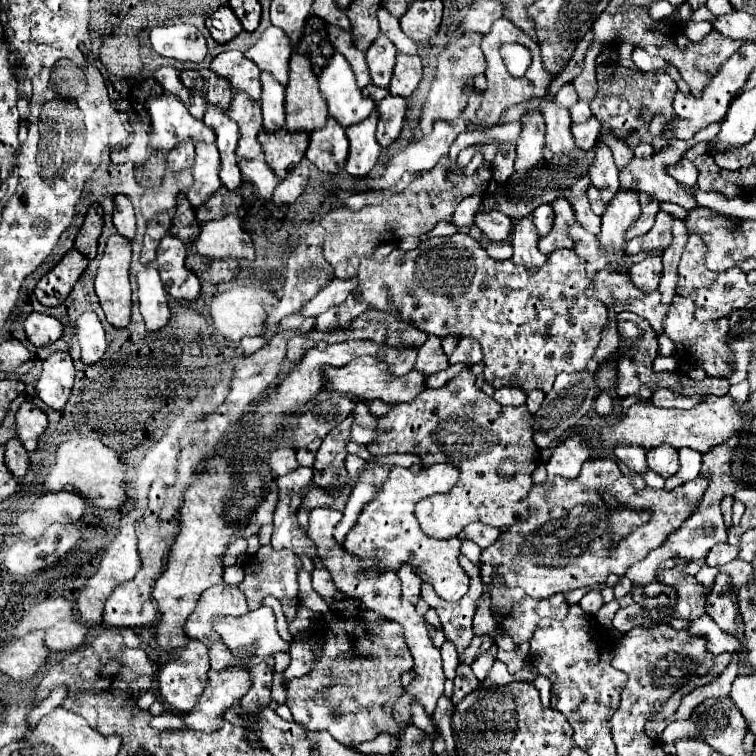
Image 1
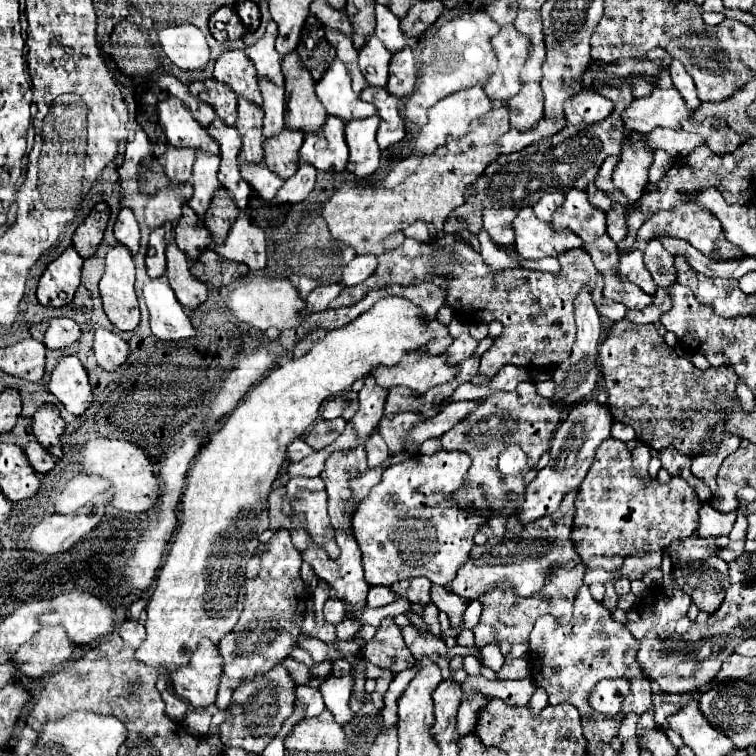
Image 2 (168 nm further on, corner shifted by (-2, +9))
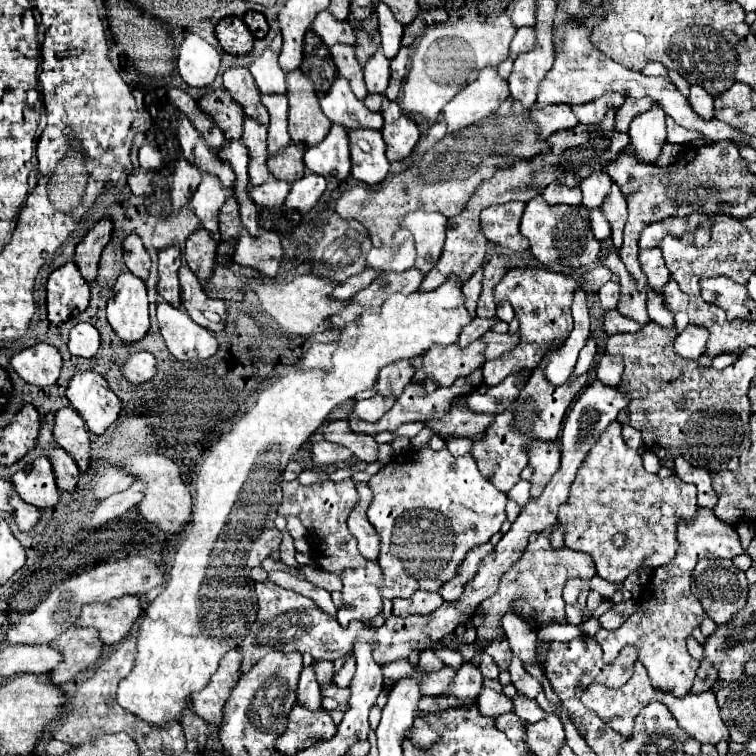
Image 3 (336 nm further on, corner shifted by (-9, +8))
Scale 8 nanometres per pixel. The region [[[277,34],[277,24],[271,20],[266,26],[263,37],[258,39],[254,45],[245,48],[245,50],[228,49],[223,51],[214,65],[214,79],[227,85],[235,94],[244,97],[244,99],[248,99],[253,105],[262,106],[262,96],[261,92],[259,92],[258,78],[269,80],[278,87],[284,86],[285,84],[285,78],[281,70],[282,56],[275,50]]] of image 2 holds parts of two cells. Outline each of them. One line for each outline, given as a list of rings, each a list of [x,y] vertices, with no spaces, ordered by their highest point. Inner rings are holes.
[[[271,20],[266,26],[263,37],[254,45],[245,48],[244,53],[255,65],[258,78],[264,78],[281,87],[285,84],[285,78],[281,70],[282,56],[275,50],[277,34],[277,24]]]
[[[225,50],[214,65],[214,79],[224,83],[238,96],[262,106],[255,65],[248,60],[244,50]]]

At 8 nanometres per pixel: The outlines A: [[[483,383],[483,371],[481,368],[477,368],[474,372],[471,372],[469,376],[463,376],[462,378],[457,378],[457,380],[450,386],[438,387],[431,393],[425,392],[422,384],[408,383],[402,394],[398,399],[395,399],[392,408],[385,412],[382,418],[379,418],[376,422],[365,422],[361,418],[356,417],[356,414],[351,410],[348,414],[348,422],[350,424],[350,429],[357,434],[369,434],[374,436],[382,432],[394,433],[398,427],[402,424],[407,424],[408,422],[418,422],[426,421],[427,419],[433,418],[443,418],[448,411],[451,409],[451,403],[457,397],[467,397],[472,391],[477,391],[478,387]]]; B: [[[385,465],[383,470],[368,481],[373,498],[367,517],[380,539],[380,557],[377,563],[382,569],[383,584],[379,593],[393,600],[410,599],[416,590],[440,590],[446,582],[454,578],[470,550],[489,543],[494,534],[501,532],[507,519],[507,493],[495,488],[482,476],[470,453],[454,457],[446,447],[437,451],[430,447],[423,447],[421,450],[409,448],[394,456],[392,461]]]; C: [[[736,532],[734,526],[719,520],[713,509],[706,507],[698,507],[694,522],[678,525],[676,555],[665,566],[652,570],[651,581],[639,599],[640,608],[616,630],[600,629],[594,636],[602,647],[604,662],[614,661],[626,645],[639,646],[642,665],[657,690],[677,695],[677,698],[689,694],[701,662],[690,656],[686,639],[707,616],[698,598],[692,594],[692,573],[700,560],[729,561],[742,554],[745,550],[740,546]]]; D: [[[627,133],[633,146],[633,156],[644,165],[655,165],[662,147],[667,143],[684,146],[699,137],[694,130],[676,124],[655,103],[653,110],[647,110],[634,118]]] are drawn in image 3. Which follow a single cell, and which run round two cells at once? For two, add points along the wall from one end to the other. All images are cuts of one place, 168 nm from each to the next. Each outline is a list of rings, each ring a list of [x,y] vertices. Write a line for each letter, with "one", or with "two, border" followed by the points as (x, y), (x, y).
A: one
B: one
C: one
D: two, border (667, 116), (664, 119), (667, 142)

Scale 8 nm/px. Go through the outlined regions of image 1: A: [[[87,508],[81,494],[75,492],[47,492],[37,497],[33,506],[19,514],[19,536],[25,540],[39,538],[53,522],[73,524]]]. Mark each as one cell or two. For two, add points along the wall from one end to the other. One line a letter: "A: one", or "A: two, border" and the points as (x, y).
A: one

